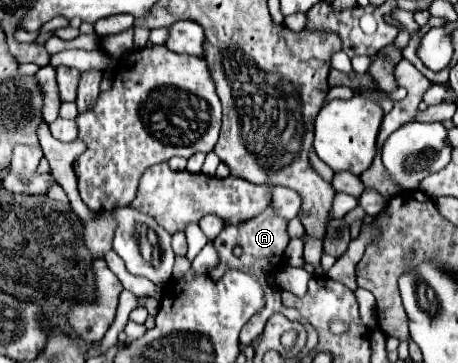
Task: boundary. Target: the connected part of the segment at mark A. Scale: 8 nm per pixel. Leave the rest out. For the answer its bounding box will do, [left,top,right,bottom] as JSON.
[208,205,290,345]

